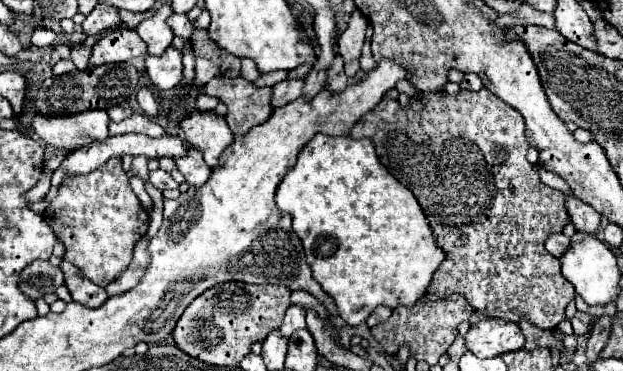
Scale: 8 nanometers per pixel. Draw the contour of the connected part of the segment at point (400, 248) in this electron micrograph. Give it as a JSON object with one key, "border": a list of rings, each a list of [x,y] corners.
{"border":[[[315,136],[313,140],[309,140],[305,144],[305,148],[299,152],[299,160],[297,166],[283,178],[283,182],[277,188],[277,206],[283,212],[289,212],[293,216],[293,230],[297,232],[297,236],[303,242],[305,248],[305,256],[307,256],[307,264],[313,270],[313,278],[321,284],[321,288],[335,300],[335,304],[339,306],[339,316],[349,324],[349,326],[359,326],[361,322],[367,320],[367,316],[377,308],[377,306],[387,306],[387,308],[397,308],[397,306],[413,306],[427,290],[433,272],[437,270],[437,266],[445,260],[445,252],[437,246],[435,238],[433,238],[433,230],[427,222],[427,216],[423,212],[423,208],[417,204],[417,198],[413,196],[413,192],[403,186],[401,182],[397,182],[387,170],[385,166],[379,162],[373,142],[369,140],[353,140],[351,136],[343,136],[343,138],[333,138],[333,136]]]}

